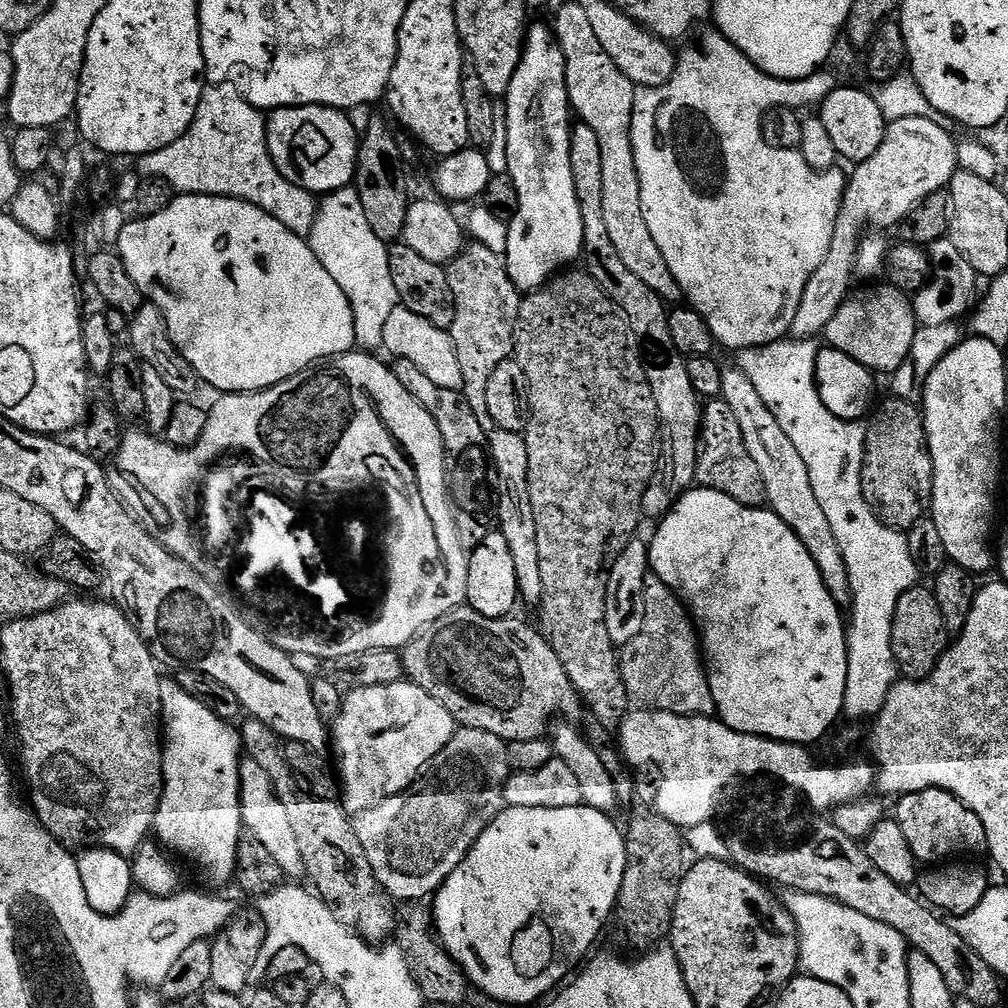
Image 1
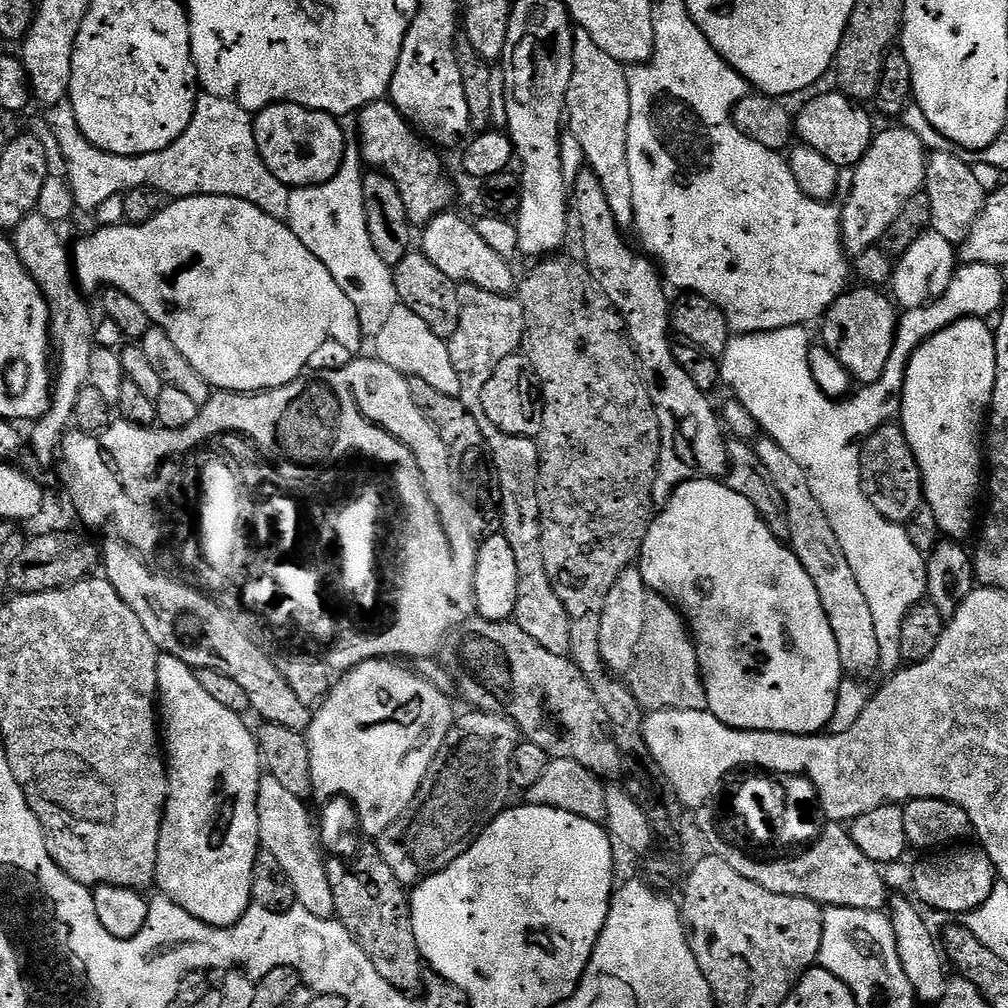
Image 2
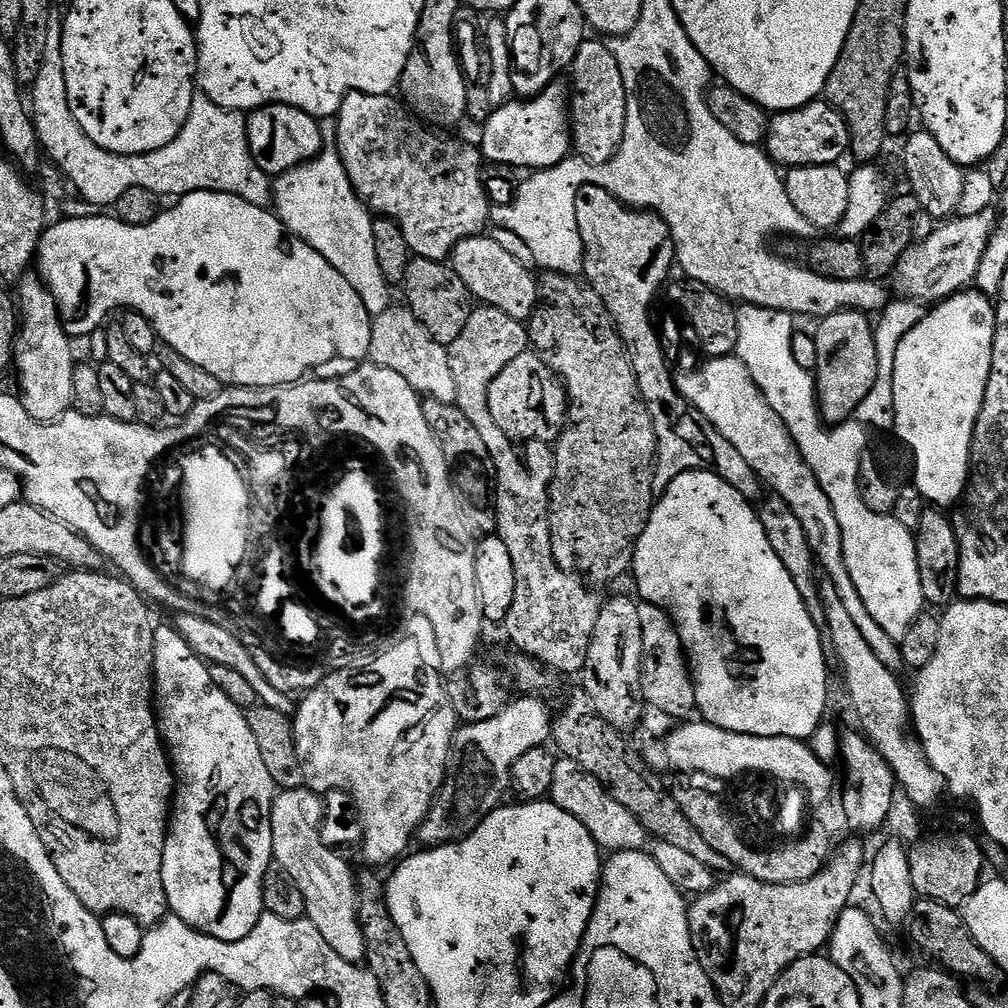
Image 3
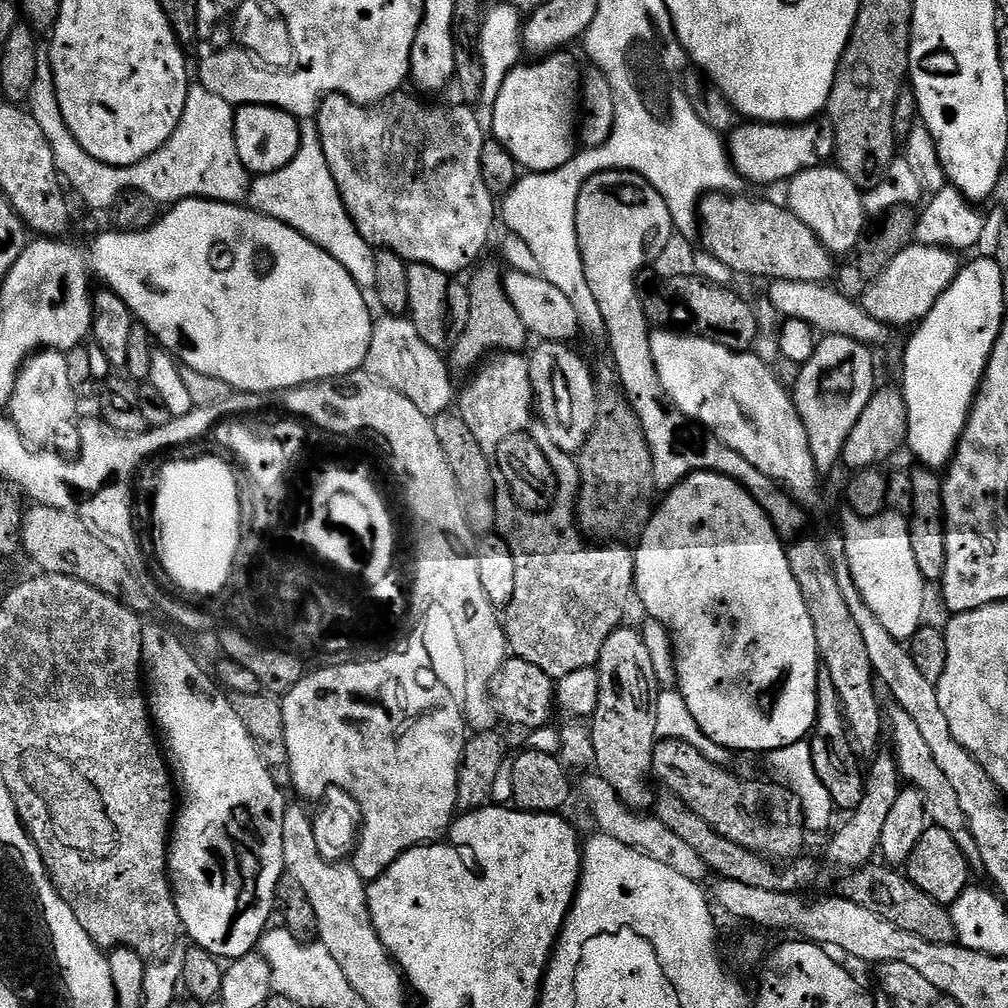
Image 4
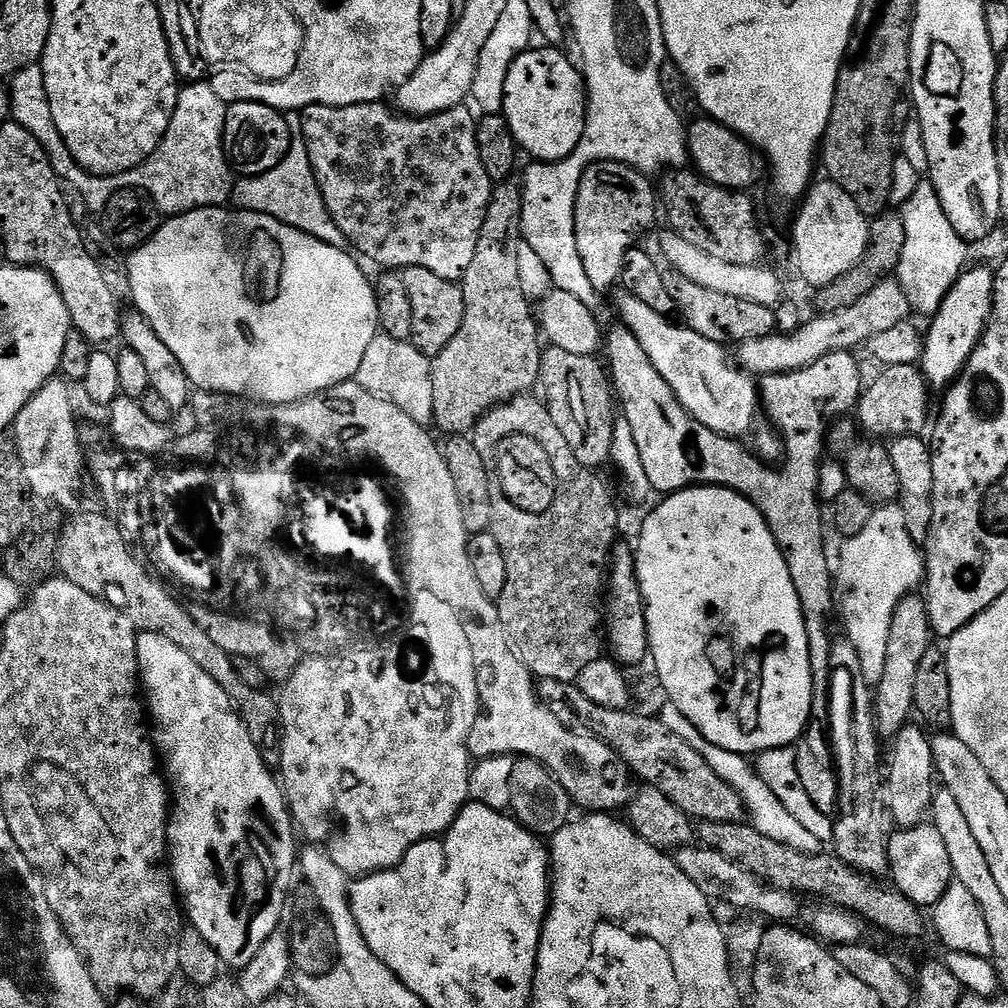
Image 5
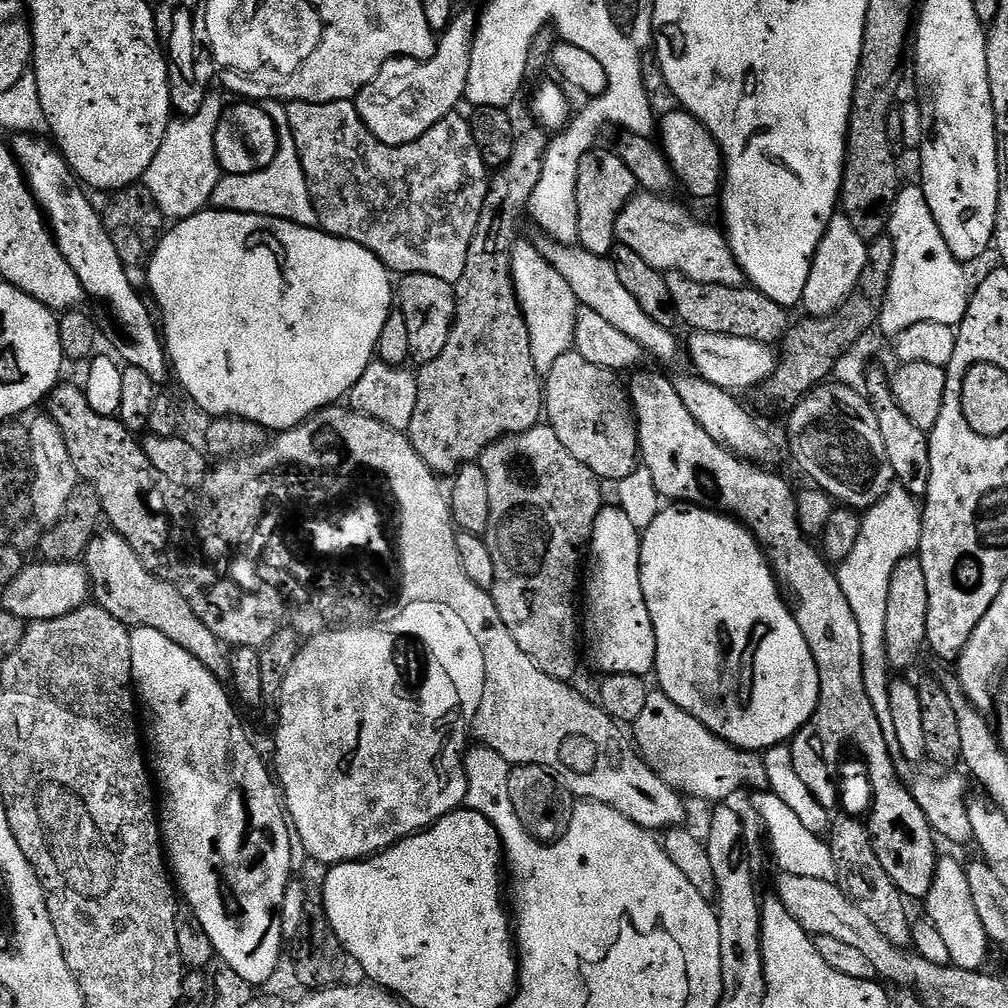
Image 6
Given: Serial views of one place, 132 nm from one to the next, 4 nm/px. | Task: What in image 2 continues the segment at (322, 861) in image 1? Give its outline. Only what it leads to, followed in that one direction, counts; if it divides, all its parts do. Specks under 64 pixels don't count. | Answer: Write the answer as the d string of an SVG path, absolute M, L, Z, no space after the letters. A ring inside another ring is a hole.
M378 854L351 858L332 858L325 863L330 894L334 896L335 919L358 942L366 958L395 988L412 990L420 983L422 975L422 957L412 925L410 896L405 885L394 878L390 866Z

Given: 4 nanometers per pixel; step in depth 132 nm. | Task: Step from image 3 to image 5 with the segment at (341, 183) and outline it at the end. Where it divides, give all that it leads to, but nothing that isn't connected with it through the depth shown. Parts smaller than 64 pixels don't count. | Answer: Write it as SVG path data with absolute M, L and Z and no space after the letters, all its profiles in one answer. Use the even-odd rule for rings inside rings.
M290 114L285 117L290 126L292 145L286 158L274 170L257 176L246 176L235 181L232 189L231 203L241 212L257 212L278 218L286 226L294 226L322 242L335 248L347 249L349 242L338 230L338 222L326 210L326 202L320 193L316 175L310 162L310 154L306 150L306 142L302 134L302 122L299 115Z

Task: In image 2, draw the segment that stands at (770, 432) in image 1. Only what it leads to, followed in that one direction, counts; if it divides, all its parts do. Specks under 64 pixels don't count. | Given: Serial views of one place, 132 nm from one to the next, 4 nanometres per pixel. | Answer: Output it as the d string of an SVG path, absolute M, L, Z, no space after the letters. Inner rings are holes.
M760 438L755 441L754 447L774 486L778 486L778 494L784 496L790 522L787 543L798 562L802 562L802 570L810 574L814 590L818 590L822 610L826 610L826 622L830 622L830 630L834 630L834 642L838 642L841 669L856 678L860 678L863 672L877 671L880 663L878 634L874 631L874 614L870 614L870 602L866 602L866 594L862 594L862 586L858 586L858 578L854 578L854 570L850 570L850 562L838 542L838 534L834 534L834 526L830 526L826 510L818 506L818 498L814 498L814 490L810 490L810 482L802 466L798 466L798 462L794 462L794 458L790 458L790 454L786 454L786 450L782 450L776 440Z

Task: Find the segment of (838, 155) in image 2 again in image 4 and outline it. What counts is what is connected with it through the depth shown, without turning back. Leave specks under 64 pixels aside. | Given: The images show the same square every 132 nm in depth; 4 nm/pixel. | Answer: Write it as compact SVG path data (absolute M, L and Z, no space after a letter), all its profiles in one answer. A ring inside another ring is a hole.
M827 118L801 120L791 124L740 122L726 136L732 168L741 181L752 184L780 184L808 168L827 165L836 155L835 126Z

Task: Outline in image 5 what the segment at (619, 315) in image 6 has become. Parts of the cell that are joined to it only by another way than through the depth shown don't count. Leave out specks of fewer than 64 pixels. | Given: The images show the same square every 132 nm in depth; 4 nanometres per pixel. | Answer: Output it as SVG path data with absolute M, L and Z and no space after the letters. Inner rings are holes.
M620 290L616 294L616 308L620 311L619 323L626 325L634 338L642 342L642 350L646 350L654 370L658 370L658 374L666 378L680 405L695 420L702 422L702 426L714 430L718 435L744 438L751 430L752 423L756 420L756 411L760 408L761 393L758 391L757 381L733 363L730 356L728 361L728 356L724 353L727 352L725 345L710 342L710 338L702 338L702 334L679 323L668 324L672 323L669 317L654 314L650 306L628 292Z

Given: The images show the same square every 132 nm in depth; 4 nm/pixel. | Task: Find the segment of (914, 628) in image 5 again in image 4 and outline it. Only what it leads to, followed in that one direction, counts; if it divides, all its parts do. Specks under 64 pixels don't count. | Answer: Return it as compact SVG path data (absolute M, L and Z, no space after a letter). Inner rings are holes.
M880 754L871 761L870 767L867 769L866 779L862 784L862 791L859 793L858 799L855 801L854 807L851 809L852 817L849 818L848 824L844 824L840 829L837 827L835 831L831 833L832 841L828 844L828 860L832 864L837 864L838 867L844 868L843 870L855 870L864 867L877 855L880 839L882 838L882 830L885 827L886 818L889 817L890 810L893 809L894 802L897 801L898 796L902 789L902 777L900 772L896 769L895 755Z

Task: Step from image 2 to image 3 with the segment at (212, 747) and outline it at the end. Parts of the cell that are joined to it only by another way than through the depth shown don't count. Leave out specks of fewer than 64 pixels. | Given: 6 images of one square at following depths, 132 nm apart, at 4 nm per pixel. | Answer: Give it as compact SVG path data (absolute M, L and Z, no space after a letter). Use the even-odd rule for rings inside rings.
M175 626L157 627L154 634L154 711L156 722L160 725L160 738L170 757L174 773L174 807L170 812L168 837L164 843L162 858L162 882L166 886L166 898L171 915L182 918L192 928L204 932L208 936L218 938L222 942L238 942L250 934L258 926L260 917L265 915L264 899L262 898L262 882L266 870L274 862L272 854L272 804L278 795L274 778L270 778L270 770L262 762L262 753L258 750L258 742L254 742L254 734L250 734L247 715L218 686L214 686L214 678L210 678L210 667L201 660L190 645L180 637L180 631Z

